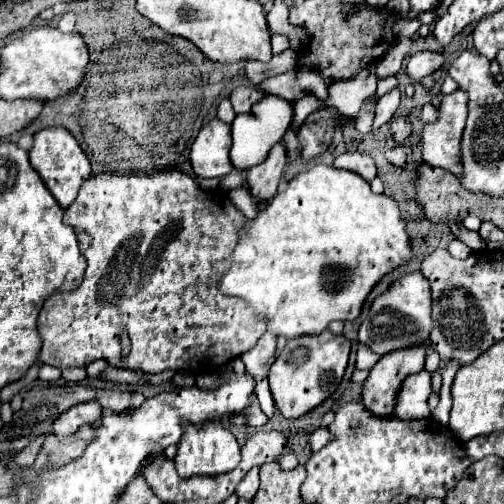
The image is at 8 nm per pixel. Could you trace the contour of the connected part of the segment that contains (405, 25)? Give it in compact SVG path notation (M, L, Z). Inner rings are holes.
M399 19L393 27L393 33L398 37L412 37L415 32L421 26L421 22L418 19L405 20Z

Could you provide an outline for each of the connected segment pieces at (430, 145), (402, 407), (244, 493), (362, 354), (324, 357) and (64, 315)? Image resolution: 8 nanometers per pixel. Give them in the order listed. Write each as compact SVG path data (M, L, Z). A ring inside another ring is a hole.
M465 90L443 96L439 120L425 124L421 138L423 160L429 166L449 170L457 178L461 178L461 132L465 130L467 102Z
M427 370L409 376L403 382L403 388L397 398L397 406L393 414L401 420L421 420L429 418L431 410L427 406L427 398L431 394L431 378Z
M255 466L255 468L251 468L251 470L247 472L247 476L239 482L239 486L237 486L237 496L251 500L251 498L255 496L257 488L259 488L259 468Z
M359 344L359 350L357 350L357 368L359 370L369 370L377 364L381 356L377 356L375 352L371 352L365 344Z
M329 330L321 332L319 336L301 336L287 340L285 348L279 352L269 370L271 394L277 410L285 418L301 418L303 414L317 408L325 398L329 398L343 378L349 348L351 344L345 336L335 336Z
M179 170L159 172L155 176L151 176L151 174L131 174L131 176L95 174L95 176L91 176L81 186L75 202L65 210L65 218L63 218L63 222L67 226L75 228L79 250L87 258L85 278L83 278L83 282L77 290L73 290L73 292L55 292L51 298L45 300L43 310L41 310L41 320L37 320L37 330L39 330L39 336L43 340L39 362L63 370L63 368L75 368L75 366L85 368L93 360L107 360L107 364L111 368L125 368L125 370L145 372L145 374L157 374L157 372L169 370L169 368L171 370L187 370L191 374L197 374L197 372L199 374L213 374L221 366L229 364L235 356L241 356L243 352L253 348L257 344L257 340L267 330L265 316L261 316L259 312L249 308L245 304L245 300L225 296L219 290L219 284L217 284L217 280L221 278L221 272L225 272L225 268L229 268L229 264L233 262L231 254L233 254L233 248L237 246L237 232L241 232L241 228L245 228L245 220L247 218L241 216L241 212L233 206L233 202L229 200L229 196L225 192L221 192L221 190L203 190L195 184L195 180L191 176L187 176L185 172L179 172ZM123 332L127 332L127 336L131 340L129 354L123 354L121 344L119 344L119 336Z

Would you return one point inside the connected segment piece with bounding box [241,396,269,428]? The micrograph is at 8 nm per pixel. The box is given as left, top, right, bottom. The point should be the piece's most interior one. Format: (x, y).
(256, 417)

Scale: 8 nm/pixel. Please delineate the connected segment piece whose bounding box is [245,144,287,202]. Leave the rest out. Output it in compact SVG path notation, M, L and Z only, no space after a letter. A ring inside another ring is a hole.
M275 144L265 162L261 162L245 172L247 188L249 188L251 196L257 198L257 202L267 202L275 196L281 176L283 176L283 170L285 170L285 164L287 164L285 146Z

